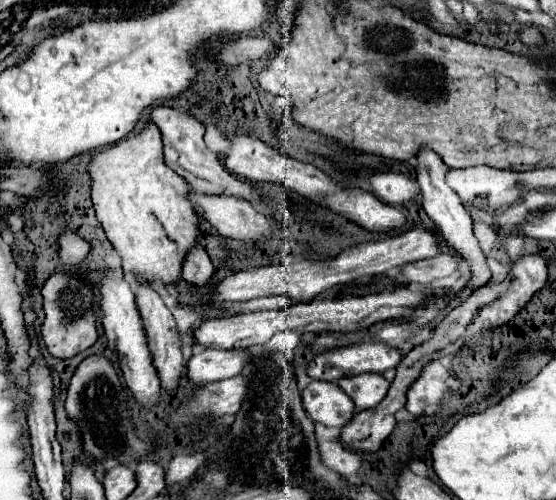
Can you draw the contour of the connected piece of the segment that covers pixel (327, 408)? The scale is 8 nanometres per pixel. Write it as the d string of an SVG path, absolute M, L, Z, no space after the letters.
M310 382L302 390L302 406L314 422L336 428L348 424L354 414L354 402L338 390L336 382Z

